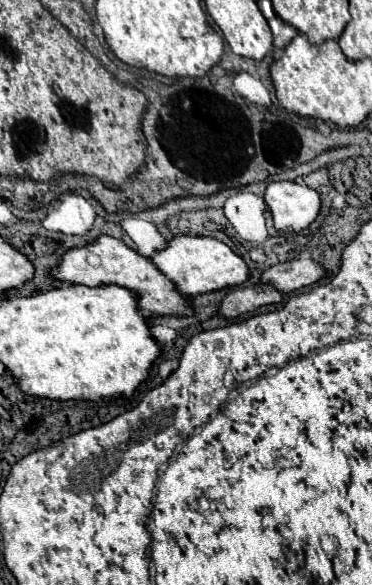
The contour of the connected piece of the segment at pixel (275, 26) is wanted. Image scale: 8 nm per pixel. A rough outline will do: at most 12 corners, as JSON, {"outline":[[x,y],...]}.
{"outline":[[281,18],[269,20],[273,44],[285,46],[299,34]]}

